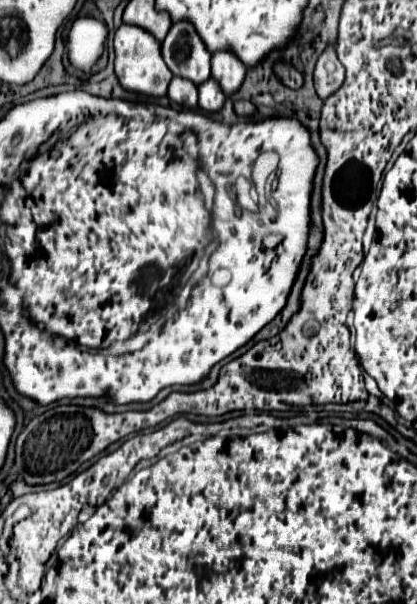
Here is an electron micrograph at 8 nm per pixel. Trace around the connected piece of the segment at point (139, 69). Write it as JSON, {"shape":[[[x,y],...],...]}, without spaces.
{"shape":[[[121,25],[115,33],[115,75],[125,91],[165,97],[173,75],[161,57],[161,45],[141,27]]]}

